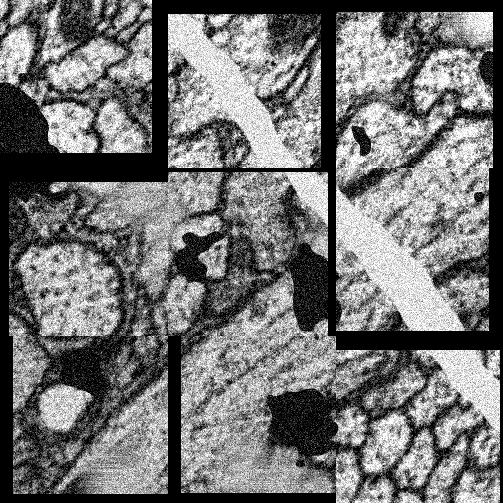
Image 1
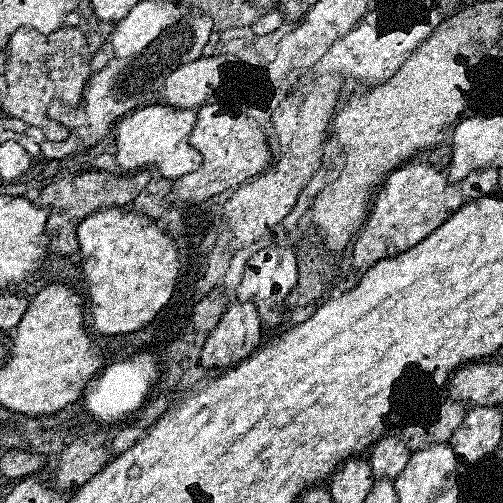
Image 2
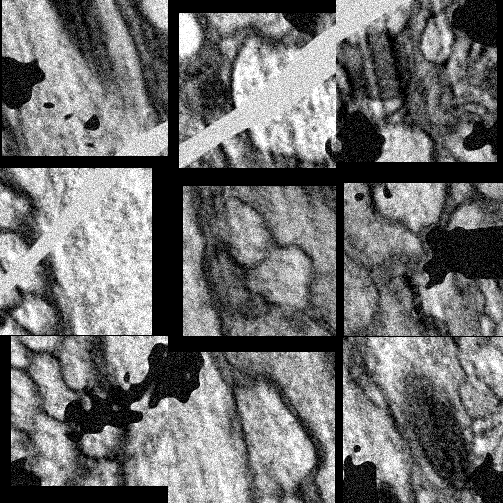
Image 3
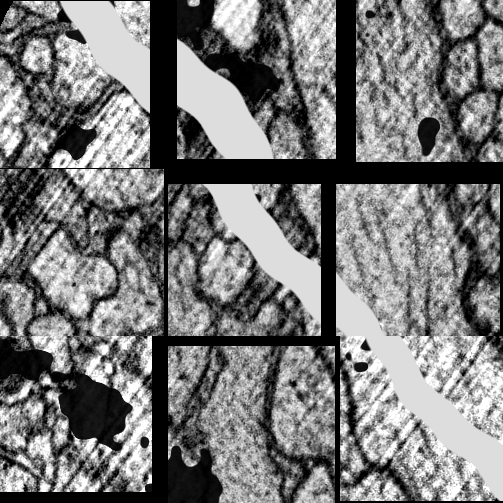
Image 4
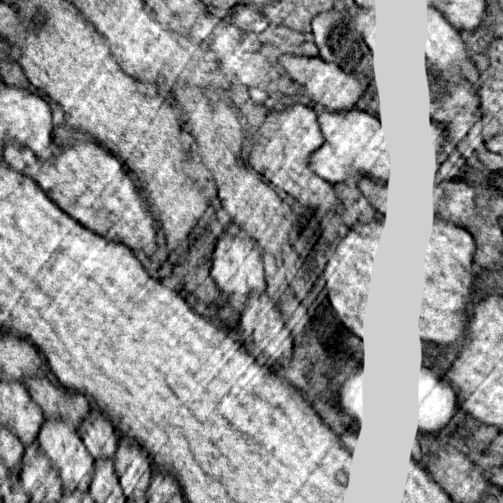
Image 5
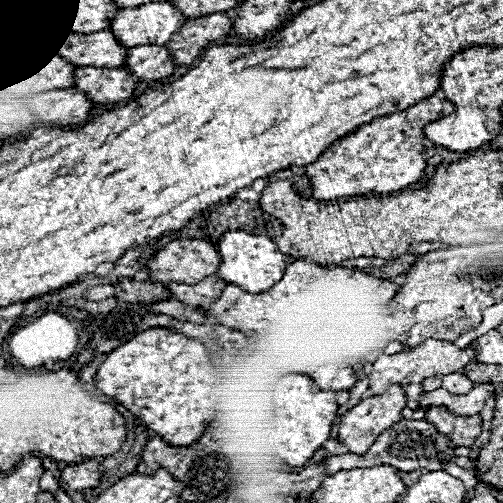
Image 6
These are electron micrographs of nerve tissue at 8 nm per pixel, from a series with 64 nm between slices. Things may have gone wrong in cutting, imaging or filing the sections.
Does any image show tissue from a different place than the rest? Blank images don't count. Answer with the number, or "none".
none

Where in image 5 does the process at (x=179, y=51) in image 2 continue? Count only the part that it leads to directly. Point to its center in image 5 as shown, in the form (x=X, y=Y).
(x=338, y=39)

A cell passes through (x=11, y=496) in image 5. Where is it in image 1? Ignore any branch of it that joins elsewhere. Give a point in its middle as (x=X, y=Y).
(x=437, y=495)

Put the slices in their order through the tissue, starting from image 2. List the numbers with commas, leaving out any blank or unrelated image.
2, 5, 4, 6, 1, 3

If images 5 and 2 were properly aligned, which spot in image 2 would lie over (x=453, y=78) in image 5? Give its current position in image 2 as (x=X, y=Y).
(x=113, y=71)

